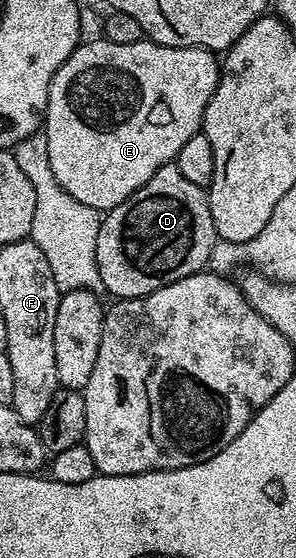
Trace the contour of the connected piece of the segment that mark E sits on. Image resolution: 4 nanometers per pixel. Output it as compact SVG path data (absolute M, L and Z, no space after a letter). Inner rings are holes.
M104 38L79 43L78 49L69 56L56 70L56 74L50 83L48 90L48 102L44 117L44 135L48 142L48 162L52 165L52 174L56 174L56 182L76 198L76 202L84 202L84 206L92 206L99 210L115 208L120 202L124 202L160 170L160 166L177 161L181 148L188 143L188 138L196 134L202 127L204 110L212 98L212 94L218 85L220 75L220 60L215 53L207 48L173 48L158 44L154 40L143 39L140 42L132 42L132 46L119 46L116 42L108 42Z

